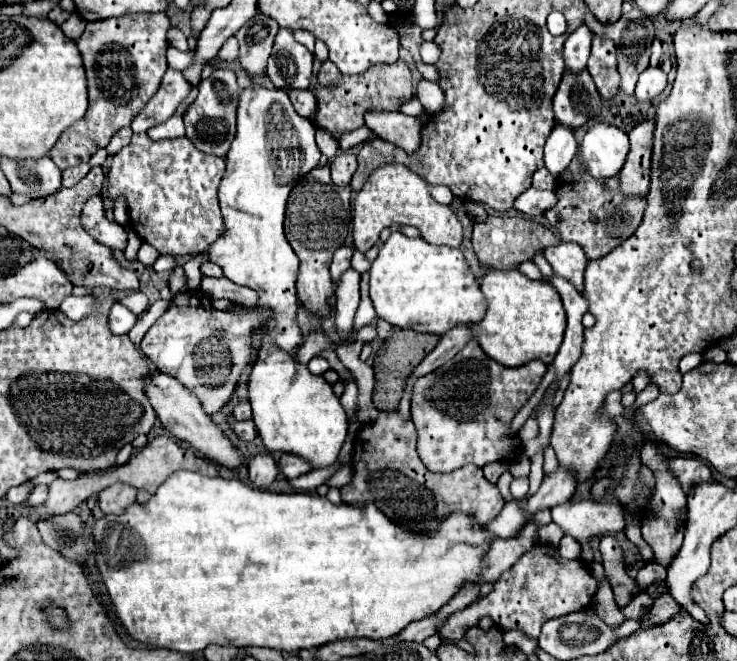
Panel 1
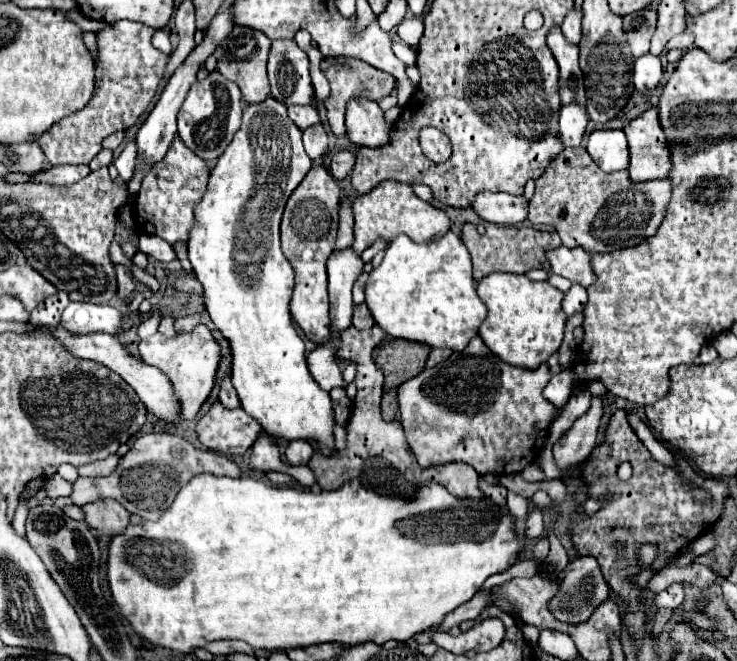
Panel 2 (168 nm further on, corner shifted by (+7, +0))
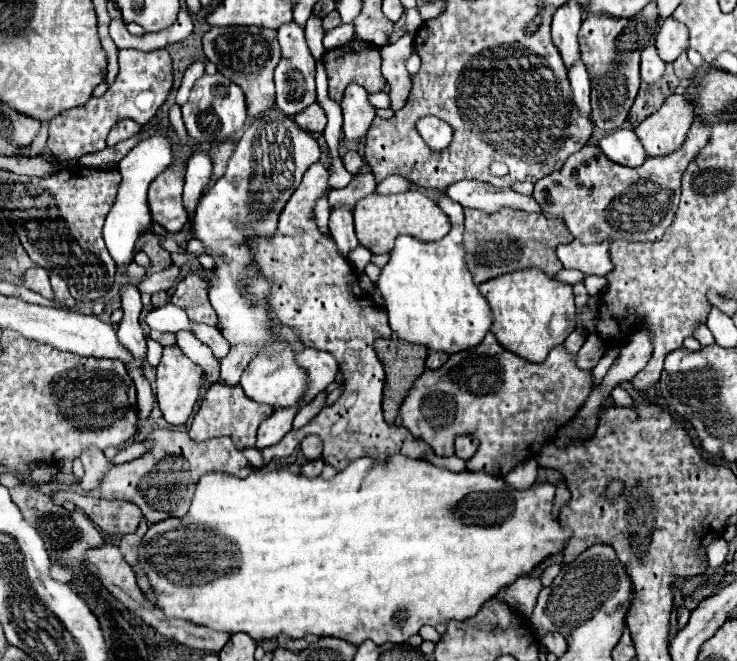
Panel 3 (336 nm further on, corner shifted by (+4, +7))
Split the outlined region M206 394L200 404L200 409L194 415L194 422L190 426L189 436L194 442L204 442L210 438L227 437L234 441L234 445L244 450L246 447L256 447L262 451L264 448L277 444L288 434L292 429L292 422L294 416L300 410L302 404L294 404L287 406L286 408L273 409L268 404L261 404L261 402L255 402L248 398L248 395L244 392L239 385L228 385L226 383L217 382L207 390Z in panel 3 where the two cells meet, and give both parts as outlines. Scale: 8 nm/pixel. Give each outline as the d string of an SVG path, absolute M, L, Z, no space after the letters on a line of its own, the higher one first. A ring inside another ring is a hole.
M218 381L207 391L190 426L190 438L194 442L204 442L210 438L227 437L231 438L234 445L241 450L255 447L258 427L263 420L274 413L272 406L251 400L239 385L228 385Z
M294 404L286 408L276 408L274 413L261 422L257 431L255 447L262 451L264 448L277 444L292 429L294 416L302 404Z

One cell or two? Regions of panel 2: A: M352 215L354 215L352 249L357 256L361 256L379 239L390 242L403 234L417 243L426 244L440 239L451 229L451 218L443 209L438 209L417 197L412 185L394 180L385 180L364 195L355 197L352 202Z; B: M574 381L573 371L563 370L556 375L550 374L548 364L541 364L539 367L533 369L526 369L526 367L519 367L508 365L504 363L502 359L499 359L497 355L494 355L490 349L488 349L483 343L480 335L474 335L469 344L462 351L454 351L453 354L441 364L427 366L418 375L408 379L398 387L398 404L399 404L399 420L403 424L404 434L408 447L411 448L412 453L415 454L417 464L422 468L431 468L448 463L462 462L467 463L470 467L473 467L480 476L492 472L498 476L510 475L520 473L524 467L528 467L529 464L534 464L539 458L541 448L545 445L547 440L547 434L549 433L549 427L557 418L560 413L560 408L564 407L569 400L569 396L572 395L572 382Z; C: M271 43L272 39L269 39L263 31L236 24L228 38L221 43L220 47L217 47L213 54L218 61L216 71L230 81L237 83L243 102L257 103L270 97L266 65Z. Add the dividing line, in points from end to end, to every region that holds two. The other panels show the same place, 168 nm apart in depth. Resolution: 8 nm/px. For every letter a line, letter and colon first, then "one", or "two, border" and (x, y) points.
A: one
B: two, border (552, 375), (542, 388), (541, 393), (546, 400), (559, 408)
C: one

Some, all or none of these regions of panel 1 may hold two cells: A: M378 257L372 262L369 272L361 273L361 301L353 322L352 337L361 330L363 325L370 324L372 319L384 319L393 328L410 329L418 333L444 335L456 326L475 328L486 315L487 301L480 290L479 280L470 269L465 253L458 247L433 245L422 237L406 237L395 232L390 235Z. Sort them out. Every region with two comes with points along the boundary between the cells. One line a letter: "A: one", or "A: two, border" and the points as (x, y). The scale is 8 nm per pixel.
A: two, border (369, 272), (368, 295), (377, 317)

